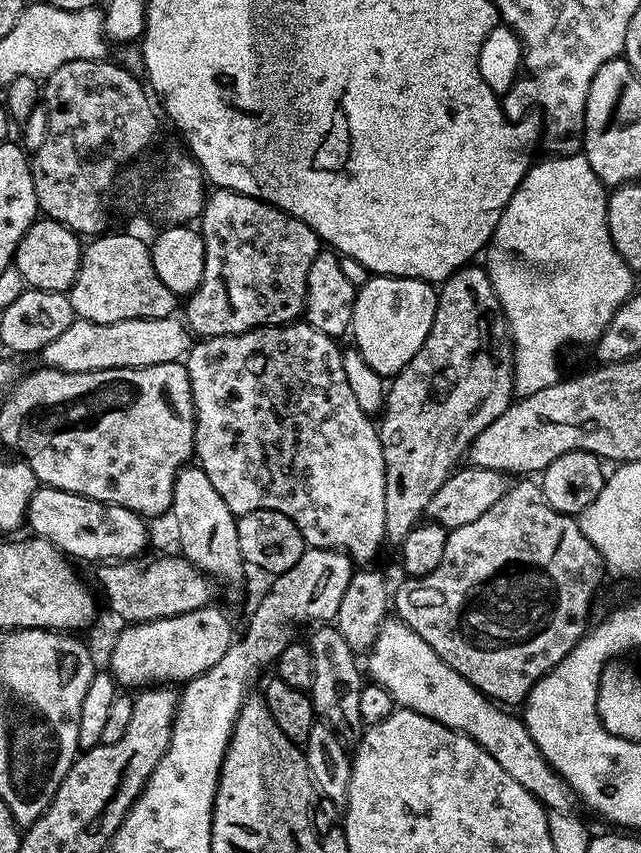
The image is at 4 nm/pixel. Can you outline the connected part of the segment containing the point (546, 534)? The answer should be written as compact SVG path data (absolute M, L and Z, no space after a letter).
M520 478L517 480L520 481L517 484L515 481L509 487L508 492L502 494L502 498L498 498L498 502L494 502L494 506L490 506L490 510L486 510L486 514L482 514L482 518L478 518L478 522L470 522L470 526L458 526L449 531L446 554L442 558L438 570L430 570L430 574L425 576L405 579L405 584L397 592L395 589L394 592L394 612L400 621L406 626L410 626L410 630L414 630L414 634L418 634L418 638L422 638L422 642L426 642L426 646L430 646L430 650L434 650L442 658L442 662L446 662L454 670L458 670L458 674L462 674L462 678L469 680L489 700L495 700L504 706L512 706L508 704L523 705L534 685L551 668L558 666L558 662L562 662L562 658L566 658L566 654L570 654L570 650L586 631L584 619L587 618L588 611L592 608L592 599L595 598L600 583L603 582L604 576L606 577L604 559L600 557L598 550L594 550L594 546L586 538L586 534L582 534L577 517L567 516L554 510L546 502L544 491L540 489L540 485L535 479Z

